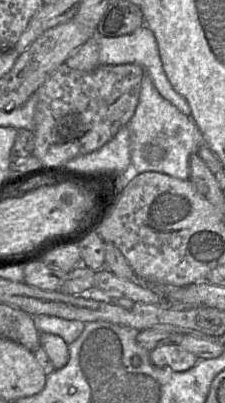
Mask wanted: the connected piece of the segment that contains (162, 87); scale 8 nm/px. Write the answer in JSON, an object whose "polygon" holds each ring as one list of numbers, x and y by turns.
{"polygon":[[142,25,134,32,117,37,99,36,99,63,100,65,119,65,119,64,137,64,140,65,145,73,148,73,154,86,160,95,173,104,183,114,190,116,191,109,183,96,175,91,166,73,160,59,159,48,156,37,146,25]]}

